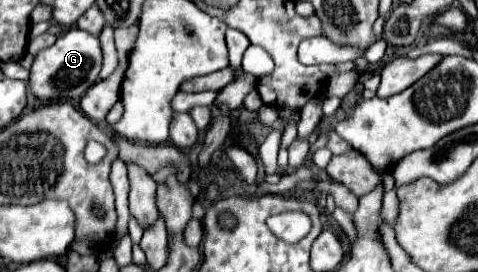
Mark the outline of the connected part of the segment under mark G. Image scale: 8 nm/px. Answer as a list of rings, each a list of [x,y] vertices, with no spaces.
[[[70,28],[60,34],[56,44],[38,52],[34,56],[34,64],[30,70],[30,92],[40,100],[78,100],[84,92],[98,82],[98,74],[102,68],[102,48],[100,40],[90,32],[80,28]]]

